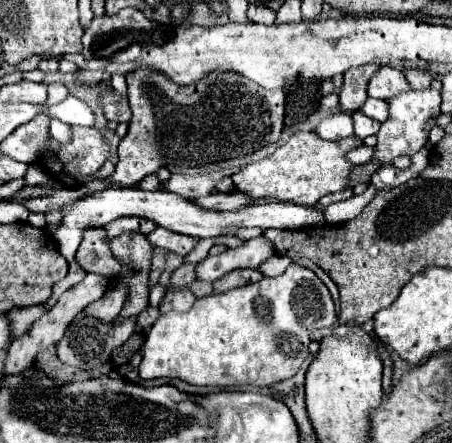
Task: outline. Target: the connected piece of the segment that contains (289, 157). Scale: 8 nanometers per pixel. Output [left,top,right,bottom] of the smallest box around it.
[232,132,362,206]

